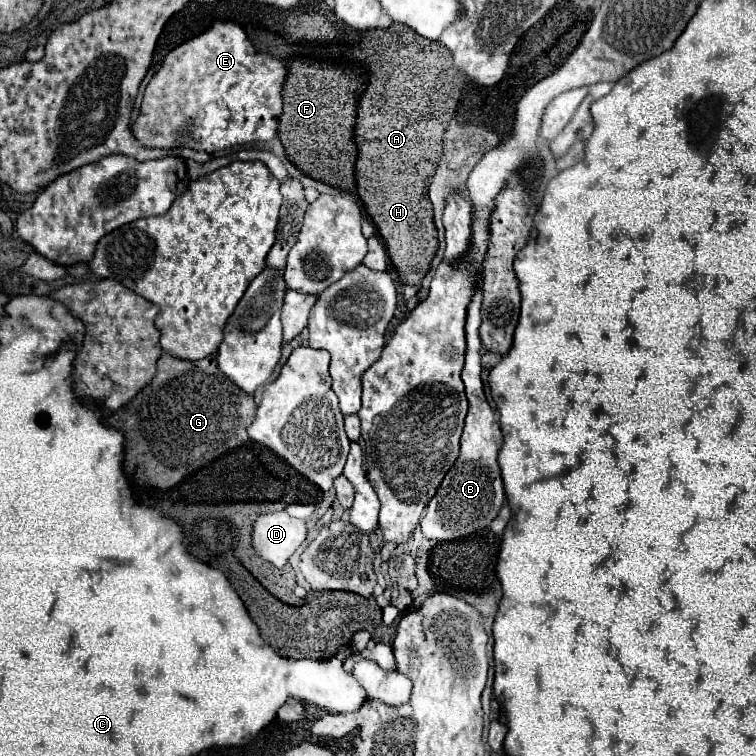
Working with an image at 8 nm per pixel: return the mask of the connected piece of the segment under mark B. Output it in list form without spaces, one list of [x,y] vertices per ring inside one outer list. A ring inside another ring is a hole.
[[[481,288],[477,290],[477,294],[473,296],[473,302],[469,304],[467,326],[465,326],[467,354],[465,354],[465,366],[463,366],[461,378],[465,382],[465,392],[469,400],[469,414],[467,414],[465,430],[461,438],[461,452],[453,468],[443,478],[437,494],[429,500],[425,508],[425,516],[421,518],[423,536],[437,542],[449,542],[453,538],[463,538],[465,534],[475,534],[477,530],[487,528],[505,502],[501,472],[497,466],[497,454],[503,446],[503,434],[495,420],[495,412],[491,410],[489,402],[483,396],[483,382],[479,378],[481,374],[481,364],[479,364],[481,340],[477,332],[481,324],[479,308],[481,308]]]

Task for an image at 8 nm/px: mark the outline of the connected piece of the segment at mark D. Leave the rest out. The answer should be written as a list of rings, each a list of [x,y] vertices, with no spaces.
[[[287,512],[261,514],[253,522],[253,550],[263,560],[281,568],[305,540],[305,520],[291,518]]]

